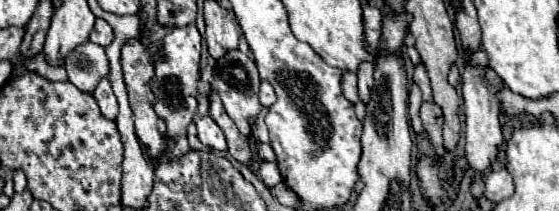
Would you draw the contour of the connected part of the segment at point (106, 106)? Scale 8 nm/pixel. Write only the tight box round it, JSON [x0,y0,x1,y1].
[94,79,118,121]

